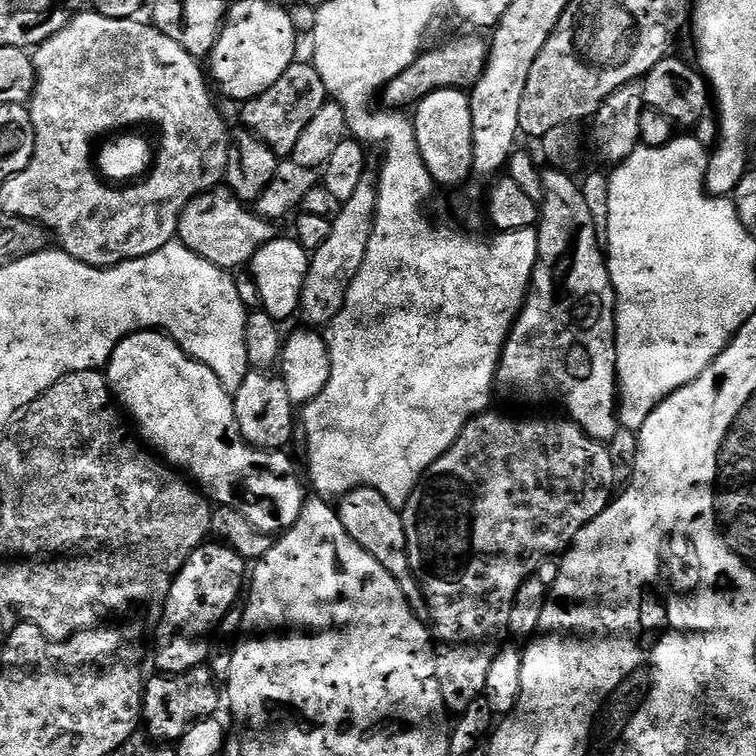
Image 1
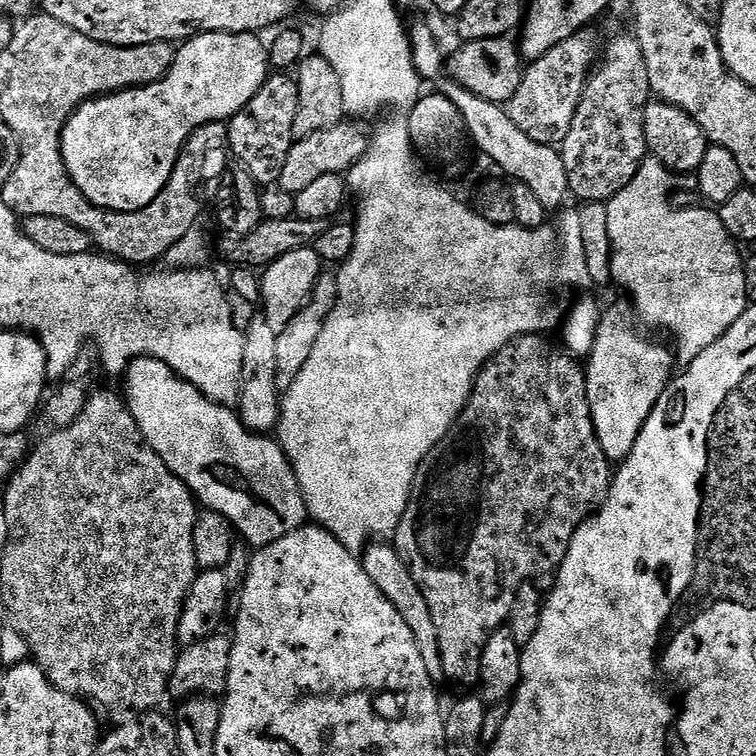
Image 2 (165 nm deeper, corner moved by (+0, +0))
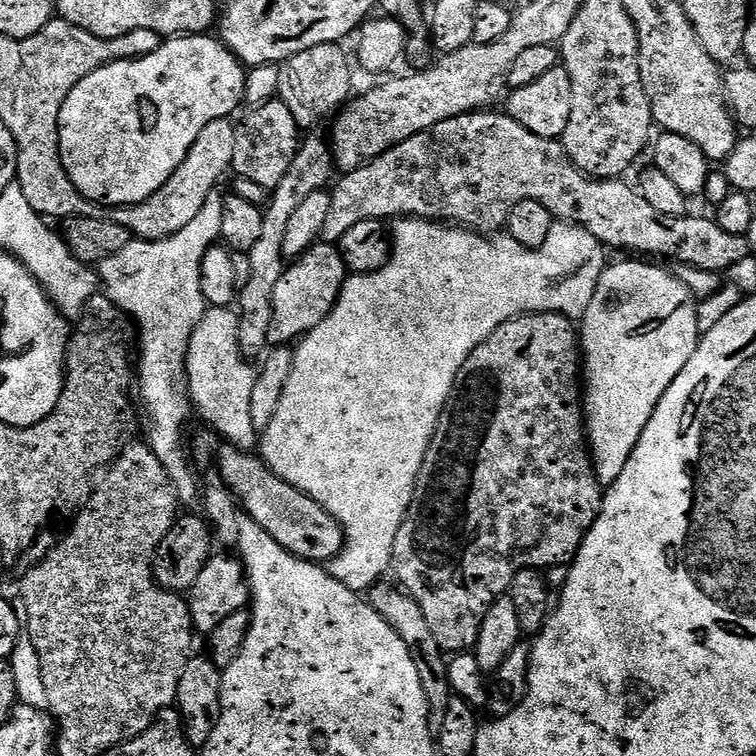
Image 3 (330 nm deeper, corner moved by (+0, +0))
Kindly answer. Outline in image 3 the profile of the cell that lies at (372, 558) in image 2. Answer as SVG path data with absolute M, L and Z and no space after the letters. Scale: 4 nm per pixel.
M377 582L368 589L366 593L368 605L378 614L382 614L382 618L390 622L398 638L406 642L418 666L418 678L422 678L422 690L426 690L430 734L433 738L438 738L442 734L442 725L446 722L446 706L450 706L454 695L451 683L448 681L449 661L446 659L446 653L440 649L438 642L434 639L430 622L426 622L426 614L422 614L422 606L418 606L418 602L395 583L392 583L393 585L384 583Z

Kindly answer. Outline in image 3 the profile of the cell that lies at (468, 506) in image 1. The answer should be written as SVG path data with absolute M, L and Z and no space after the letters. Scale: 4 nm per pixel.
M533 312L519 316L494 330L494 334L490 334L490 338L482 342L478 350L470 354L470 358L466 358L462 370L456 375L456 387L452 389L452 396L440 415L432 445L426 450L422 470L416 479L412 505L408 507L406 518L398 530L398 538L394 538L391 571L396 572L395 579L399 587L412 596L418 606L422 606L422 614L426 614L426 622L430 622L430 630L440 649L446 654L471 653L478 642L482 622L488 617L488 608L494 606L494 602L511 589L519 572L527 568L549 570L548 568L556 568L559 564L571 565L586 534L598 518L601 503L602 485L592 466L584 427L582 349L577 325L557 312Z

